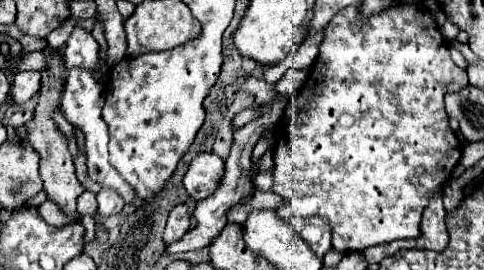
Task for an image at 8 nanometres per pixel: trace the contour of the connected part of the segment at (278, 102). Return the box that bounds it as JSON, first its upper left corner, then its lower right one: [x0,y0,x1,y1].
[168,92,288,254]

